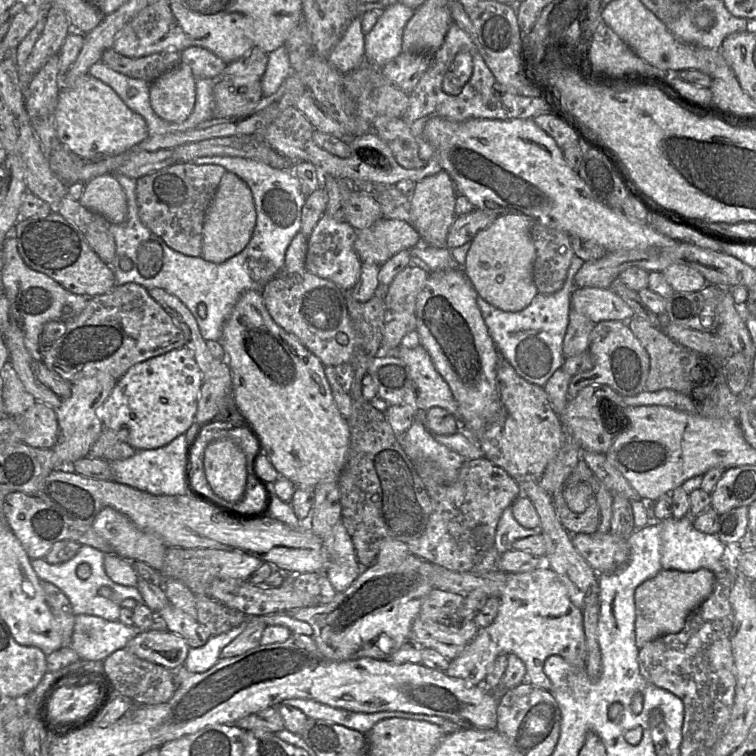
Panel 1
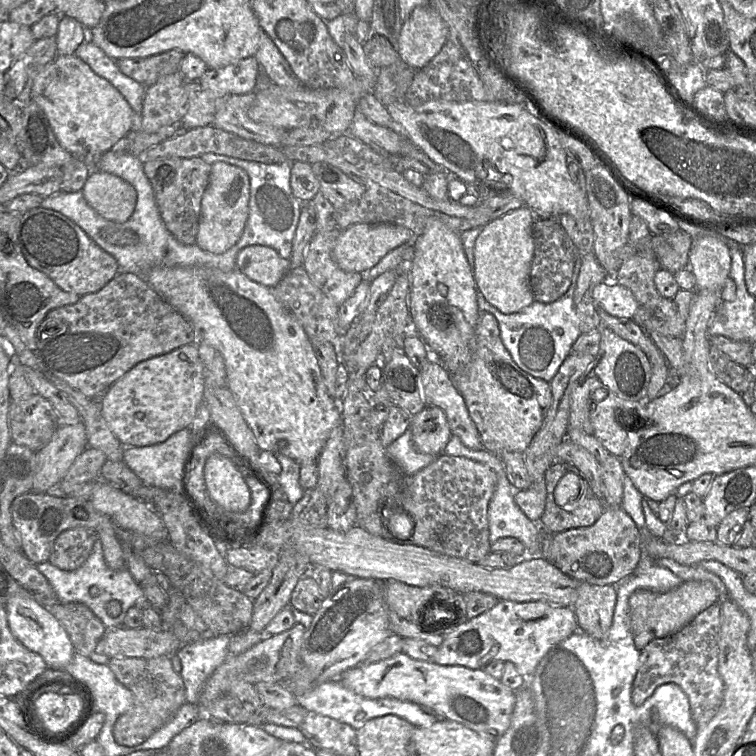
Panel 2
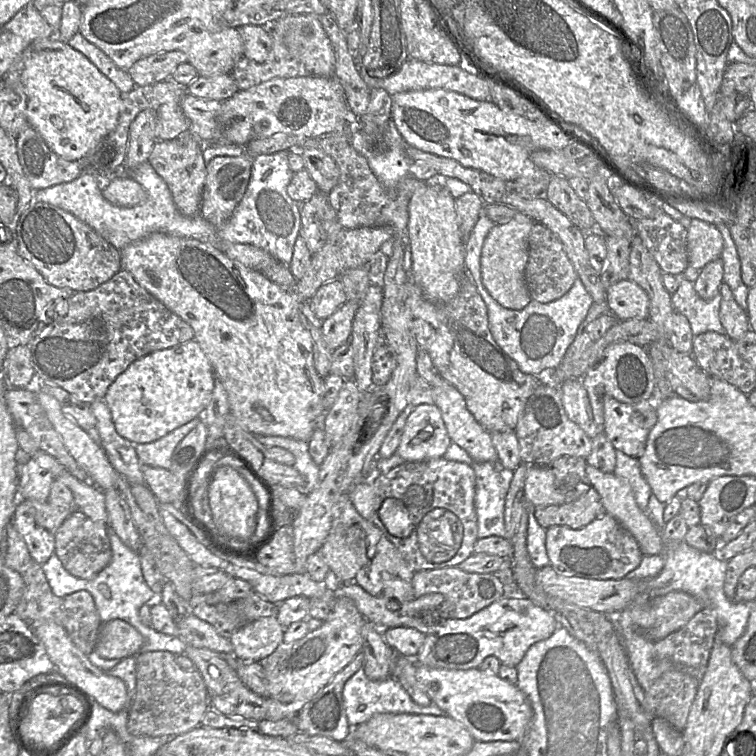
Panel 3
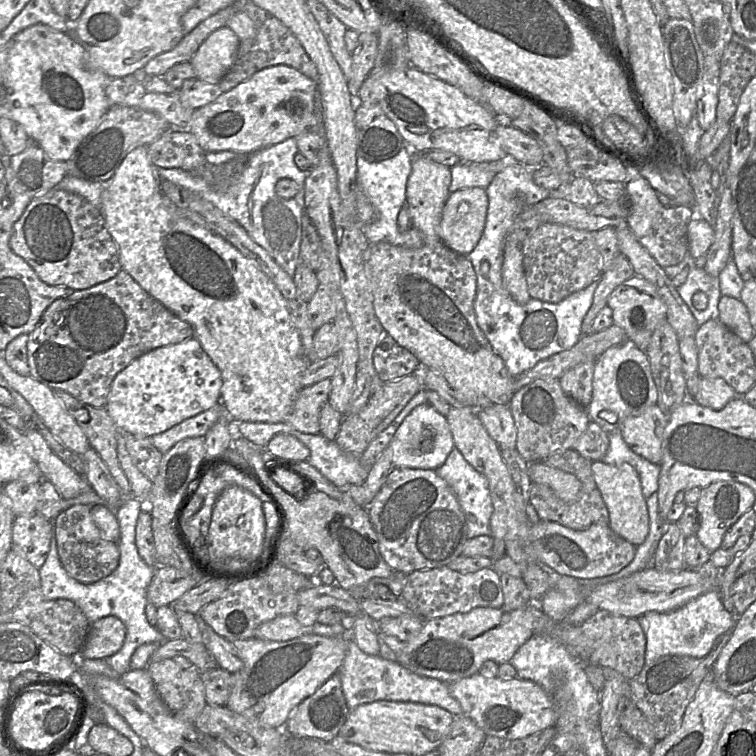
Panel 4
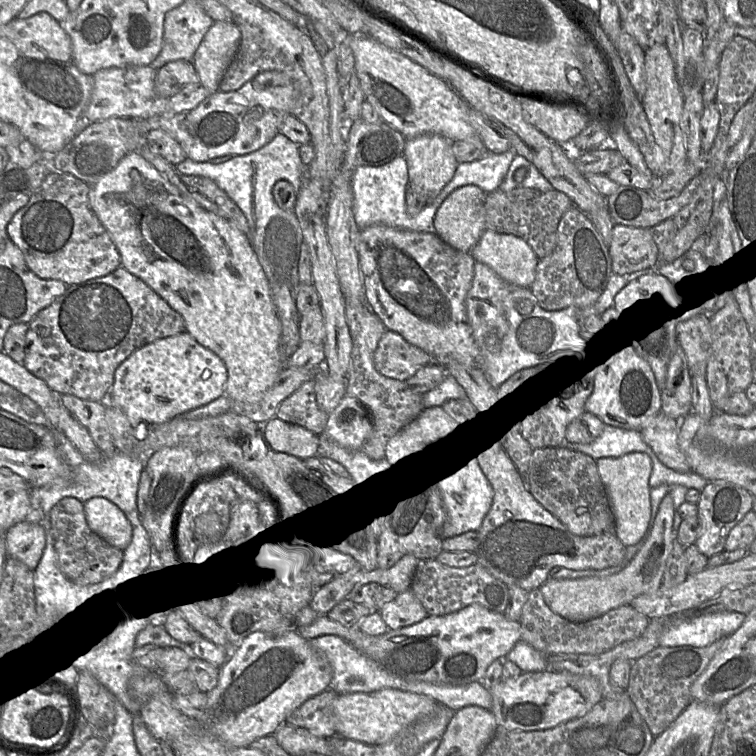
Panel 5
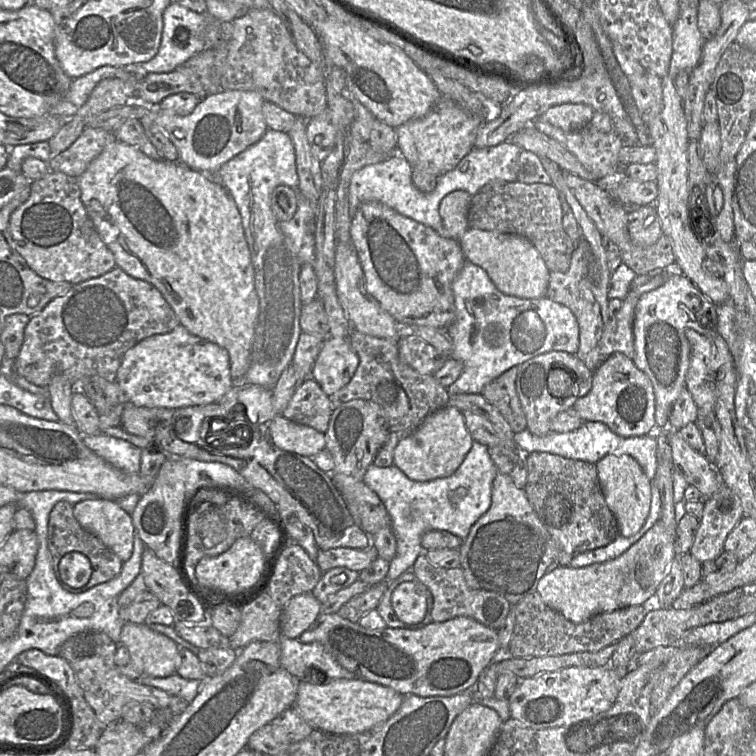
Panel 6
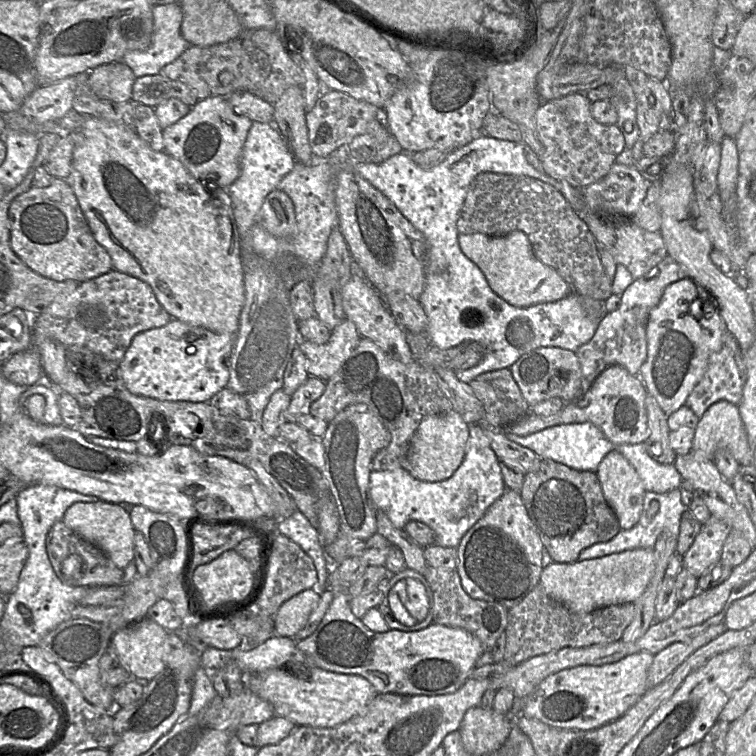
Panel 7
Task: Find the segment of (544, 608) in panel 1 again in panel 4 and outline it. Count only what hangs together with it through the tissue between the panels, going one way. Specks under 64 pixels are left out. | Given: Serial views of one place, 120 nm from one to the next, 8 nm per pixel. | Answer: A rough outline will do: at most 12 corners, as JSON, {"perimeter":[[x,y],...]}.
{"perimeter":[[541,602],[429,619],[399,664],[451,683],[509,663]]}

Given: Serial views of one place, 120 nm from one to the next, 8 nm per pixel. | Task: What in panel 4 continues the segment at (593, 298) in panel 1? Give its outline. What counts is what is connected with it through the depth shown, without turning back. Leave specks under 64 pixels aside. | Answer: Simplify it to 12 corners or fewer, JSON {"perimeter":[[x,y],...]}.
{"perimeter":[[635,274],[607,299],[613,322],[645,352],[667,307]]}

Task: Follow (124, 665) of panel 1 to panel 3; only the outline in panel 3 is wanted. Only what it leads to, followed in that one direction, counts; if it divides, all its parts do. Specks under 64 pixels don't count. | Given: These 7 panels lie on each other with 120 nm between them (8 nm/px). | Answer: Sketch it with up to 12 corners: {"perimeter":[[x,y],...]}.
{"perimeter":[[168,651],[136,655],[133,736],[200,725],[209,695]]}

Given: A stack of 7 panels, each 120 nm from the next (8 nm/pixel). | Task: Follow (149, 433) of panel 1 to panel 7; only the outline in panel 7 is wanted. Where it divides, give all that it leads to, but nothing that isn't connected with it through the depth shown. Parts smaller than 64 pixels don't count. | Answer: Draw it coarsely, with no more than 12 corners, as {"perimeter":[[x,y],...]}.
{"perimeter":[[172,318],[137,334],[117,377],[134,395],[208,402],[235,336]]}

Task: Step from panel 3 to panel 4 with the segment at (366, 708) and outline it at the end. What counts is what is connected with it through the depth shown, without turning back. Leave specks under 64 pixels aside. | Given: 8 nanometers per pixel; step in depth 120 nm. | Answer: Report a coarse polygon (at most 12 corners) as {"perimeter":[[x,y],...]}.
{"perimeter":[[352,635],[337,671],[349,710],[387,700],[462,714],[449,683],[367,655]]}

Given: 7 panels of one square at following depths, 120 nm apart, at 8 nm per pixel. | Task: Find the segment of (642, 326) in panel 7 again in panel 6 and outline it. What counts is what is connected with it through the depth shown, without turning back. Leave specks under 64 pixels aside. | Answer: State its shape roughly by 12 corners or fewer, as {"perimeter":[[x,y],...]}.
{"perimeter":[[673,271],[658,272],[630,289],[583,362],[594,372],[617,352],[633,359],[633,323],[643,294],[662,286]]}

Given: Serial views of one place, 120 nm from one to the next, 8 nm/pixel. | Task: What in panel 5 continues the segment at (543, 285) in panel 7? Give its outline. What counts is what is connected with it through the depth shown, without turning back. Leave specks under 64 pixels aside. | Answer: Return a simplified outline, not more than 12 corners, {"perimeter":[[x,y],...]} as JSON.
{"perimeter":[[485,230],[470,254],[530,288],[539,259],[515,235]]}

